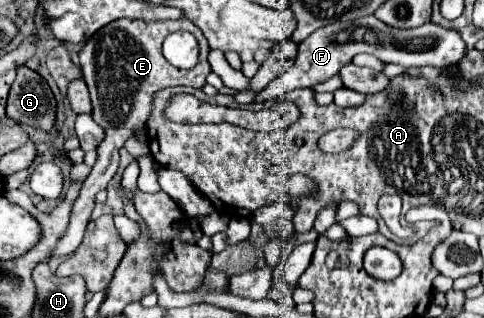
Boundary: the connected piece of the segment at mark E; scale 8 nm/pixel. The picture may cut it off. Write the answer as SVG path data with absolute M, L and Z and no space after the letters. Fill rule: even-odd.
M185 17L177 21L153 21L153 23L139 21L139 19L117 19L111 25L105 25L103 29L99 29L99 33L95 33L83 45L81 55L79 55L83 81L87 83L89 93L91 93L93 121L105 129L105 139L97 147L99 159L93 165L89 177L83 183L79 197L75 199L71 207L67 231L59 237L51 257L71 255L79 247L85 227L89 223L93 205L95 205L95 195L97 191L105 189L109 181L115 177L117 167L119 167L119 149L123 147L127 137L133 135L131 129L147 123L147 117L151 115L151 109L153 109L155 93L165 87L175 87L175 85L185 85L185 87L195 87L195 89L201 89L205 85L205 77L211 71L207 63L207 53L209 53L207 39ZM173 31L189 31L199 41L199 63L193 69L177 69L169 65L169 61L163 57L161 43Z

